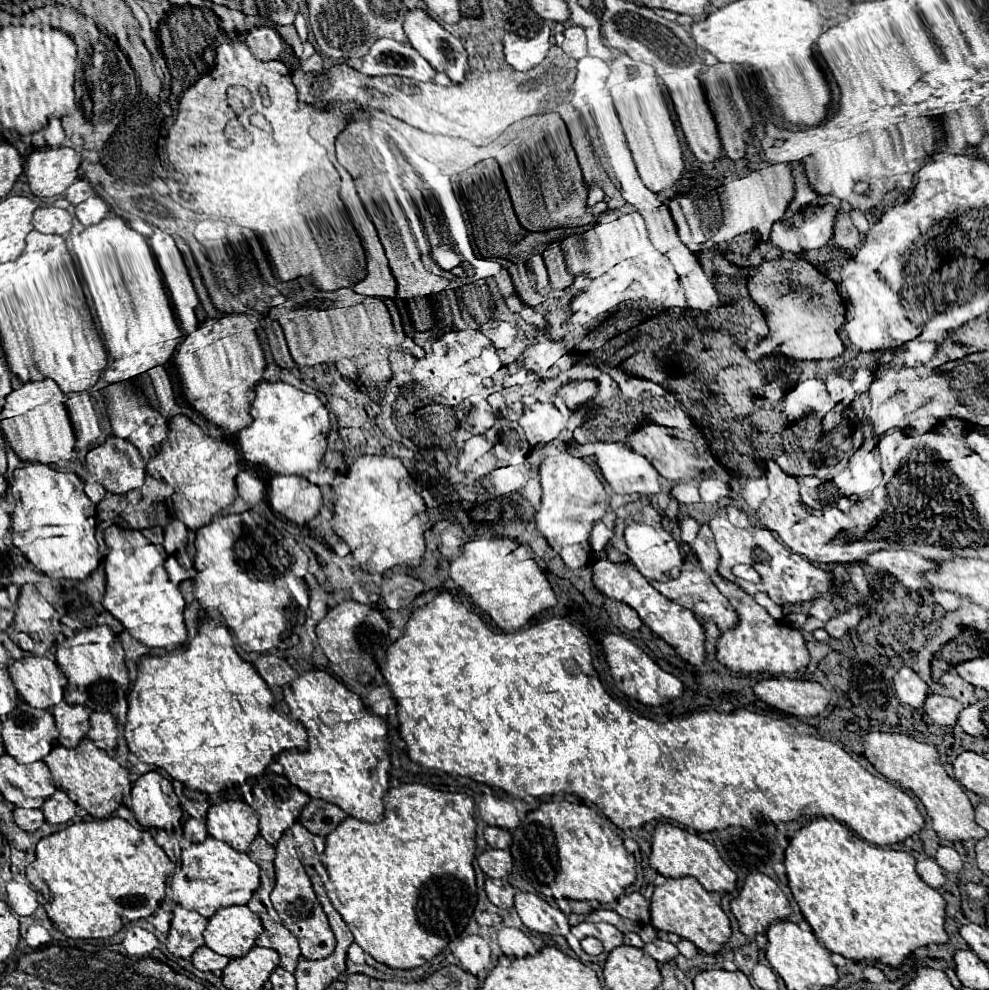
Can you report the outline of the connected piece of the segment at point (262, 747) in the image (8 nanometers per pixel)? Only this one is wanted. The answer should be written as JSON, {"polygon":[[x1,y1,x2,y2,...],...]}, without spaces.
{"polygon":[[204,622,196,638,184,652,168,656,142,656,138,662,136,682,128,694,126,742,138,760,164,768,174,780,184,786,214,794,228,786,242,784,252,776,260,776,284,750,306,750,306,728,298,720,290,720,286,712,276,706,276,700,256,672,234,650,232,636,226,626,218,622]]}

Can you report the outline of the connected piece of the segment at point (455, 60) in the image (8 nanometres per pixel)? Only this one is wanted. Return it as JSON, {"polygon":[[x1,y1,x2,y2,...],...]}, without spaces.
{"polygon":[[408,10,406,18,404,18,404,32,406,32,412,48,420,56,424,56,436,72,444,72,456,84,460,84,464,80,466,70,468,70,468,58,466,58,466,50,462,46,462,42,456,36,452,36,448,30,444,30,432,16,428,16,428,12]]}

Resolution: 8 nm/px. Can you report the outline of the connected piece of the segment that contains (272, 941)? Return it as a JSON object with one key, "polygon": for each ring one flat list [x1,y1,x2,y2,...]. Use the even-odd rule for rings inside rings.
{"polygon":[[264,924,264,932,256,938,258,946,274,948,280,954,280,966,288,972,294,972,298,966,298,940,284,924]]}

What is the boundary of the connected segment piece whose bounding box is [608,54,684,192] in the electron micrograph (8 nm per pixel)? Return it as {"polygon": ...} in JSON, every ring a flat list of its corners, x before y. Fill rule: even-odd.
{"polygon":[[618,54,612,60,610,70,612,72,608,76,608,90,614,98,614,106,624,128,632,158,636,162,638,174,652,192,662,192,680,178,684,170,684,160,668,106,656,80,656,72,650,64,636,62,628,54]]}

